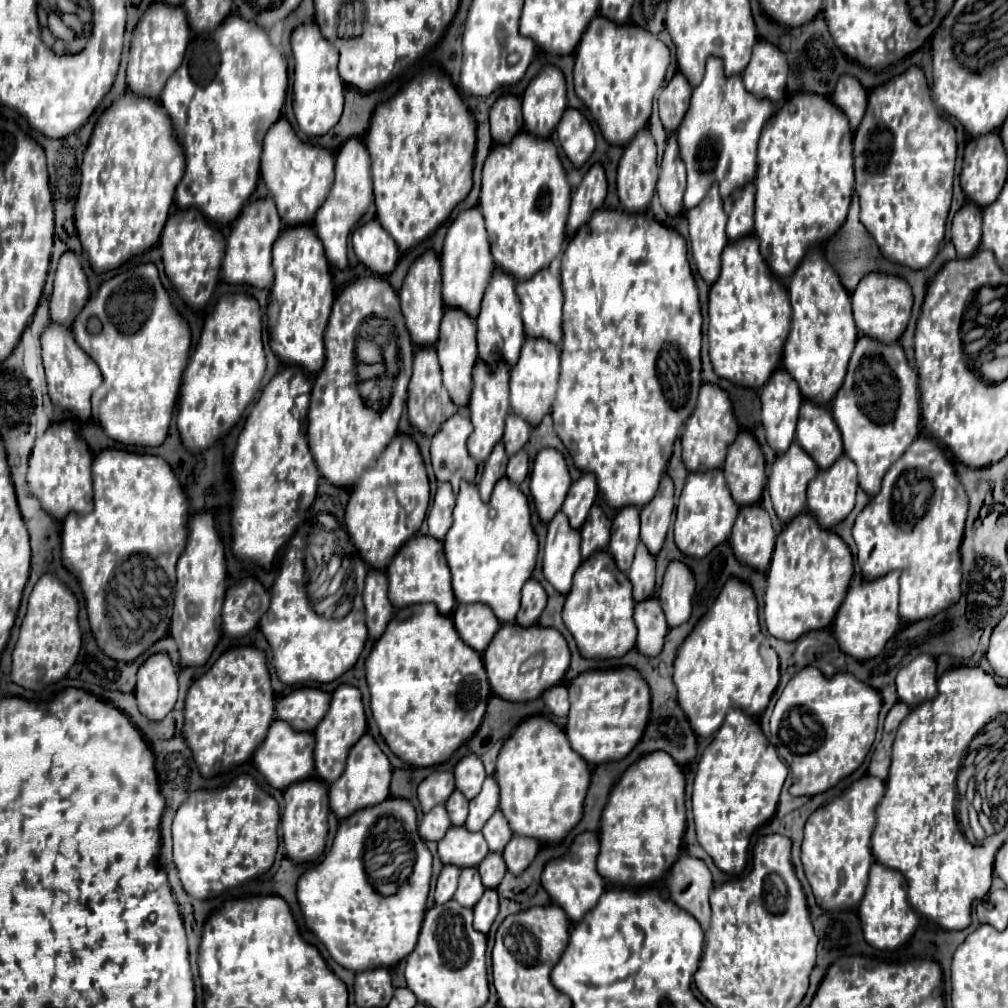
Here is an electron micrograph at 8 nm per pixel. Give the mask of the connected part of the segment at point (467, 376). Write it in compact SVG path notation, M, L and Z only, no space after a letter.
M460 309L444 311L436 353L440 359L442 381L444 381L444 387L450 395L452 403L458 407L468 407L468 395L472 393L472 367L478 361L478 349L476 349L476 325L464 311L460 311Z

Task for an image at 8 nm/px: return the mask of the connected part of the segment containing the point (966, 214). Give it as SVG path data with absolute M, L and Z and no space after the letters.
M966 203L952 221L952 243L960 259L968 259L980 245L980 215L982 209L974 203Z

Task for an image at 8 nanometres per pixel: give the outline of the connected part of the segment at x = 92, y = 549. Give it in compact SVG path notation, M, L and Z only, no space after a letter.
M104 449L92 463L94 511L86 517L68 515L62 525L62 563L78 579L86 599L92 635L114 661L132 663L170 629L176 589L176 561L184 551L188 527L188 499L174 471L162 457Z

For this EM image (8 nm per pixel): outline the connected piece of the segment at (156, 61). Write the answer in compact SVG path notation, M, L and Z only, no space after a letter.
M154 3L140 23L134 29L130 57L128 57L128 89L134 95L146 97L146 99L158 99L160 91L164 89L166 79L180 67L184 51L188 47L188 41L192 37L192 31L188 31L186 15L180 7L168 7L166 3Z

